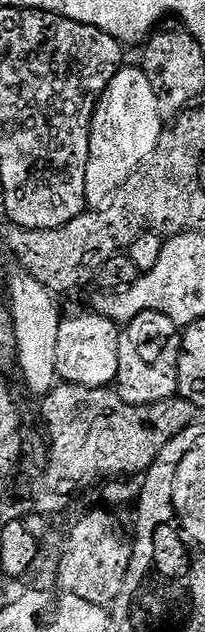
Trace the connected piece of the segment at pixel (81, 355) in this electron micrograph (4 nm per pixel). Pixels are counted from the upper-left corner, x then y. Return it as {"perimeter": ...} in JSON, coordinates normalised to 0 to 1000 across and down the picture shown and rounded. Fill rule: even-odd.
{"perimeter":[[[356,497],[302,502],[288,519],[288,546],[268,576],[298,604],[390,611],[546,612],[580,589],[580,538],[600,533],[576,511],[522,506],[498,497]]]}

